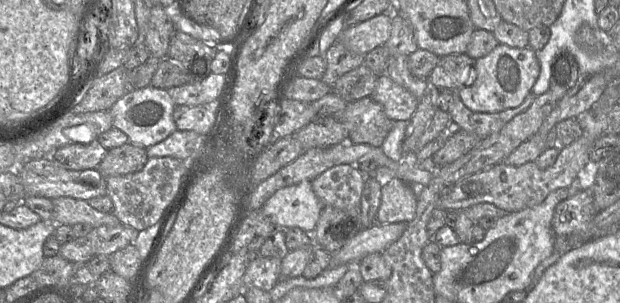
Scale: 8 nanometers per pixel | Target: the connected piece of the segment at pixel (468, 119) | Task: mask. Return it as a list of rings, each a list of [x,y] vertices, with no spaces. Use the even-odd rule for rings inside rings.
[[[530,92],[522,104],[496,113],[475,112],[467,108],[458,95],[452,100],[448,113],[460,129],[477,135],[480,139],[487,138],[499,131],[506,123],[519,113],[525,111],[535,100],[536,96]]]

